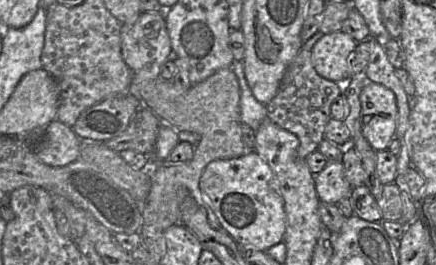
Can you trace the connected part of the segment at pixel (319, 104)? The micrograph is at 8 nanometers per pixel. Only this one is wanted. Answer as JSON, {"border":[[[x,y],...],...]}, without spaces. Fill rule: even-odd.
{"border":[[[301,48],[288,66],[277,94],[265,105],[271,121],[299,138],[297,153],[302,160],[318,150],[325,138],[325,127],[332,118],[331,105],[337,96],[343,94],[343,84],[321,77],[313,66],[311,51]]]}

